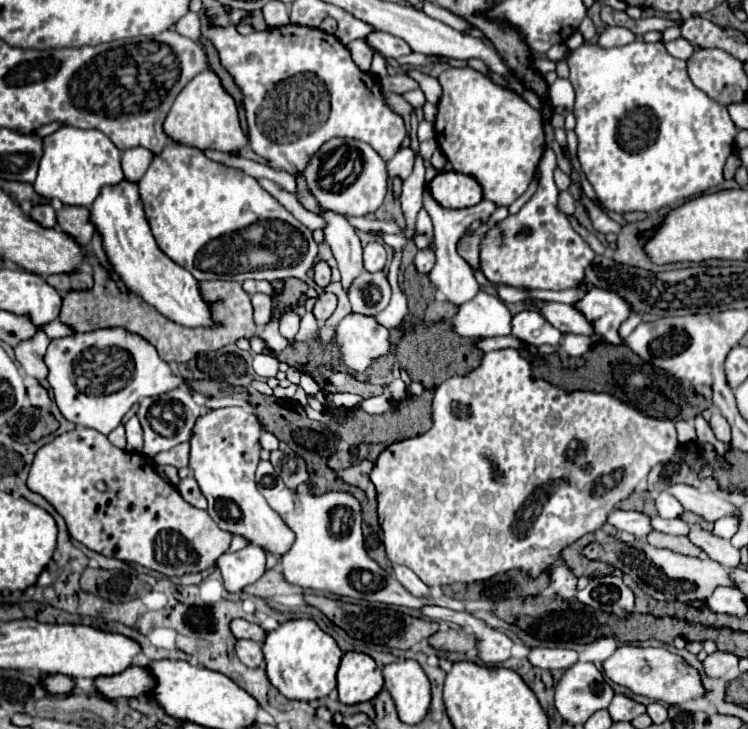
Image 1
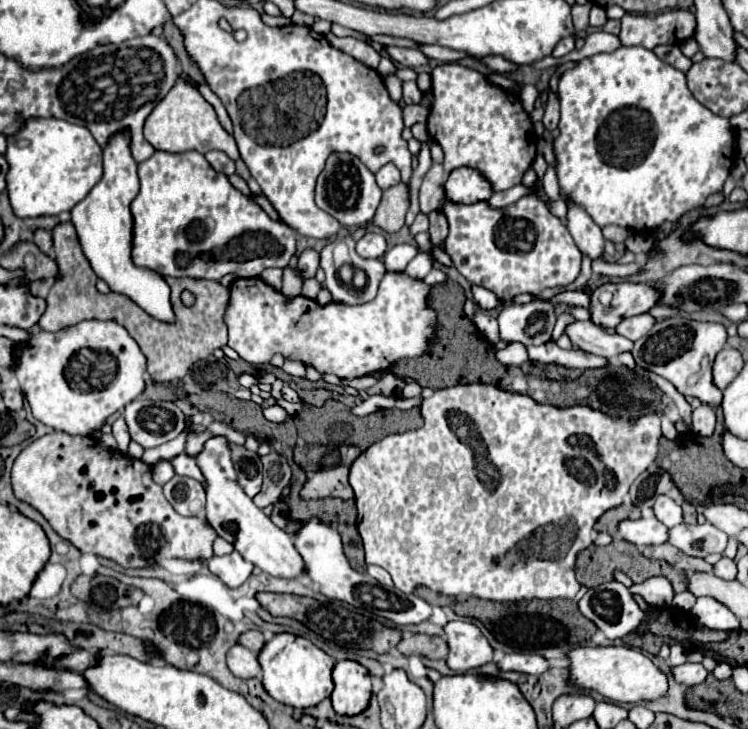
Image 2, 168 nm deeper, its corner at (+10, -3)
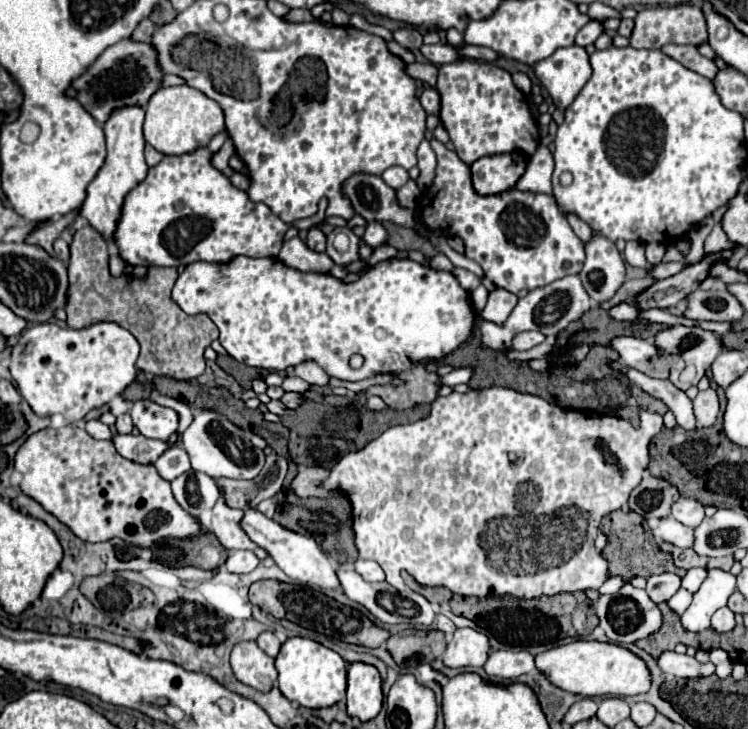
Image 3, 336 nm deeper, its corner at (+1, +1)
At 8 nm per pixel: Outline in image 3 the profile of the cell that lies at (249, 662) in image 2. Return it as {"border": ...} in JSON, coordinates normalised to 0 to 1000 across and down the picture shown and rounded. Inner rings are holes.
{"border":[[[342,879],[316,882],[307,896],[307,912],[321,937],[348,951],[358,951],[369,940],[372,920],[366,915],[366,904],[358,901]]]}

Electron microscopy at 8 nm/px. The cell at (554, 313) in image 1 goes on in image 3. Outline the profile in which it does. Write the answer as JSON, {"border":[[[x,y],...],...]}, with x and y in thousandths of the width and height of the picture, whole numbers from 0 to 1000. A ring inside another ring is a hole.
{"border":[[[824,462],[816,476],[829,484],[832,495],[840,503],[858,509],[866,517],[893,520],[893,506],[882,495],[880,479],[866,465],[858,465],[858,462]]]}

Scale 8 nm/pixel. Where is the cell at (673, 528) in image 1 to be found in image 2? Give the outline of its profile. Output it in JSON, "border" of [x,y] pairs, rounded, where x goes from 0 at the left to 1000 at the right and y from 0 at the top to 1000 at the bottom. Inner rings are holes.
{"border":[[[948,717],[902,720],[894,726],[894,745],[910,753],[916,761],[943,764],[948,759],[967,759],[975,734]]]}

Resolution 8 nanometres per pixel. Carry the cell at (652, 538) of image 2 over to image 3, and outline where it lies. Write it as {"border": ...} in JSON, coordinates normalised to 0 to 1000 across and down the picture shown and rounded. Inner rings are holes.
{"border":[[[901,709],[882,712],[880,723],[874,726],[874,737],[893,742],[904,750],[925,750],[928,748],[928,726],[901,715]]]}

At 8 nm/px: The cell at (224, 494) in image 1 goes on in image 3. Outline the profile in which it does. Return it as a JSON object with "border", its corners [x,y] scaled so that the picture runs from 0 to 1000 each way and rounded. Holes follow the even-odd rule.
{"border":[[[329,695],[326,698],[326,712],[324,712],[324,726],[332,731],[332,737],[345,745],[348,750],[353,750],[361,764],[369,770],[369,775],[390,794],[398,794],[404,800],[412,800],[414,805],[428,805],[428,808],[455,808],[455,797],[449,789],[449,778],[444,772],[444,767],[425,750],[425,745],[417,737],[409,734],[398,734],[390,731],[380,723],[374,723],[369,715],[353,709],[350,704],[345,704],[340,695]]]}

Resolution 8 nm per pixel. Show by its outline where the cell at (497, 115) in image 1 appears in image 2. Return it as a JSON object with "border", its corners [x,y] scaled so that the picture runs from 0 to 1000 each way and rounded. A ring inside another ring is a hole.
{"border":[[[614,86],[584,89],[576,97],[576,108],[579,155],[574,155],[571,180],[595,210],[595,237],[611,229],[632,229],[656,251],[659,262],[675,262],[694,254],[699,237],[718,213],[718,185],[697,136],[691,130],[683,136],[678,130],[683,125],[654,114],[648,103]]]}

